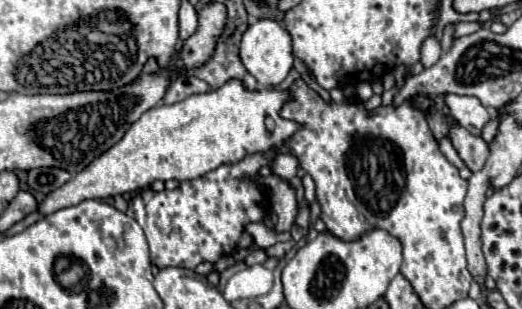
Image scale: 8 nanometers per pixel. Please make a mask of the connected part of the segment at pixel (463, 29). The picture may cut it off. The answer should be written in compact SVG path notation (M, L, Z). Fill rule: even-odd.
M492 20L487 23L476 22L459 22L455 25L454 39L461 37L462 35L469 35L476 32L479 28L489 29L492 24Z

